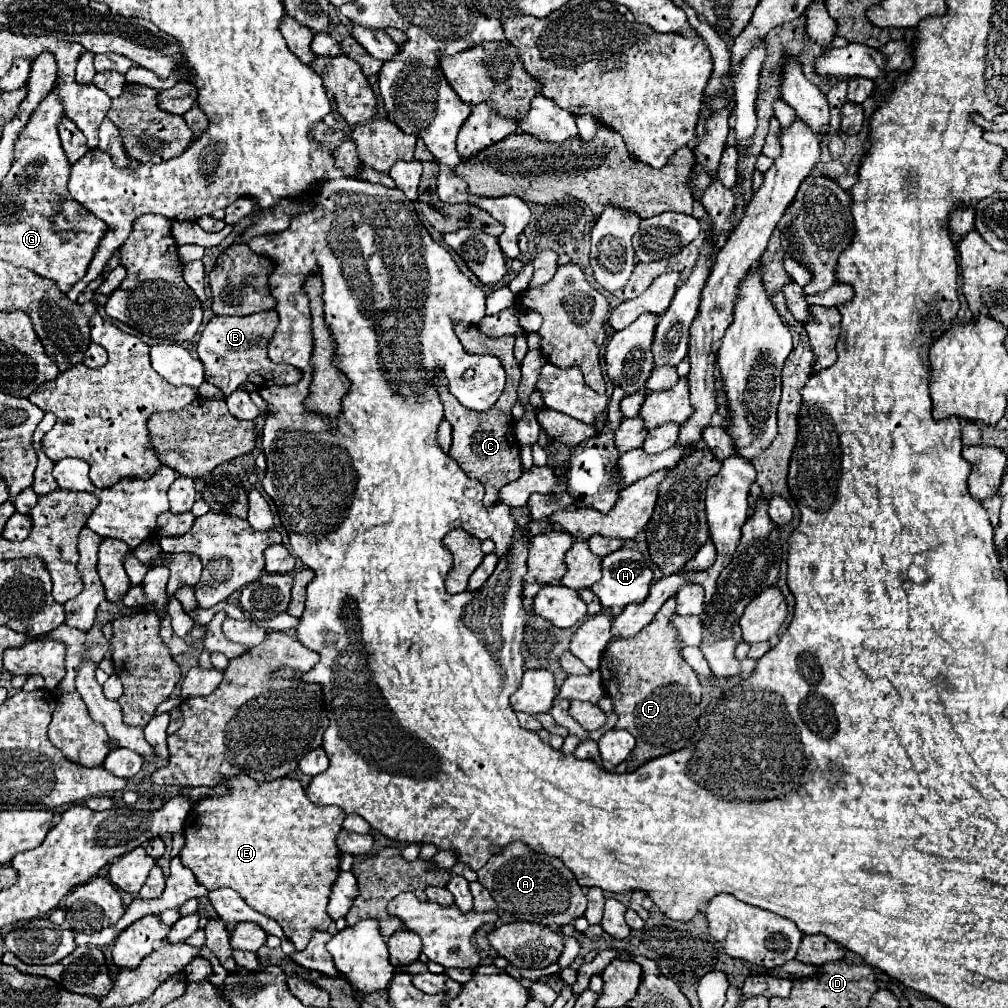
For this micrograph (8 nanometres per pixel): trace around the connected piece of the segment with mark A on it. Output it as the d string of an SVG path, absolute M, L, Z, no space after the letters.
M512 843L504 849L504 853L492 857L478 871L478 883L492 893L502 911L508 911L518 921L562 927L582 917L586 911L586 895L572 871L560 865L558 859L534 853L522 843Z

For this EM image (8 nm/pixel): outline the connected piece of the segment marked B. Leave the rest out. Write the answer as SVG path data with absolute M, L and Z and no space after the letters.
M274 309L246 317L212 317L210 323L204 327L196 347L198 359L204 365L204 381L218 387L224 393L224 397L234 393L246 381L258 387L298 383L302 375L296 367L272 363L266 353L268 341L272 339L276 325L278 325L278 313Z

